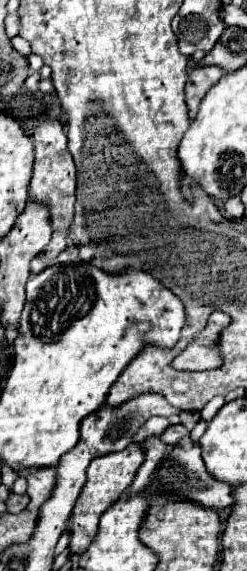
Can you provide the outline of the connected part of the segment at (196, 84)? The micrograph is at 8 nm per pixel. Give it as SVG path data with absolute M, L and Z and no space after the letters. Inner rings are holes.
M194 66L190 70L188 82L186 82L186 106L188 106L188 114L192 120L198 112L202 96L208 92L212 84L216 84L216 80L220 80L222 74L224 70L218 66Z

